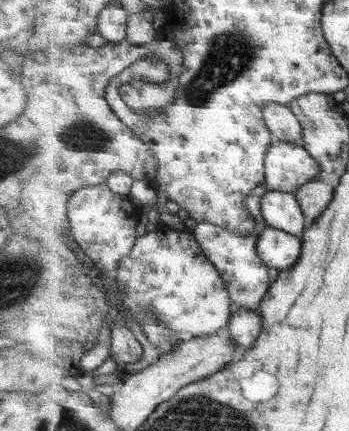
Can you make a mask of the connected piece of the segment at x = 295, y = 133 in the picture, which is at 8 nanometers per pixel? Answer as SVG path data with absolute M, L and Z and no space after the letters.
M272 102L264 106L264 120L267 130L277 140L304 145L304 127L297 114L288 106Z

